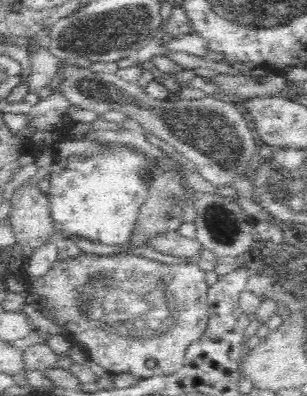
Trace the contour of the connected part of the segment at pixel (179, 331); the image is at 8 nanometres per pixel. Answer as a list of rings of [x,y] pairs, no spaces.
[[[126,252],[101,256],[82,254],[75,259],[56,261],[49,274],[31,287],[55,310],[57,322],[69,331],[68,339],[87,348],[94,362],[112,374],[129,373],[148,379],[178,373],[184,368],[188,347],[206,332],[211,304],[204,276],[205,272],[194,263],[165,265]]]

